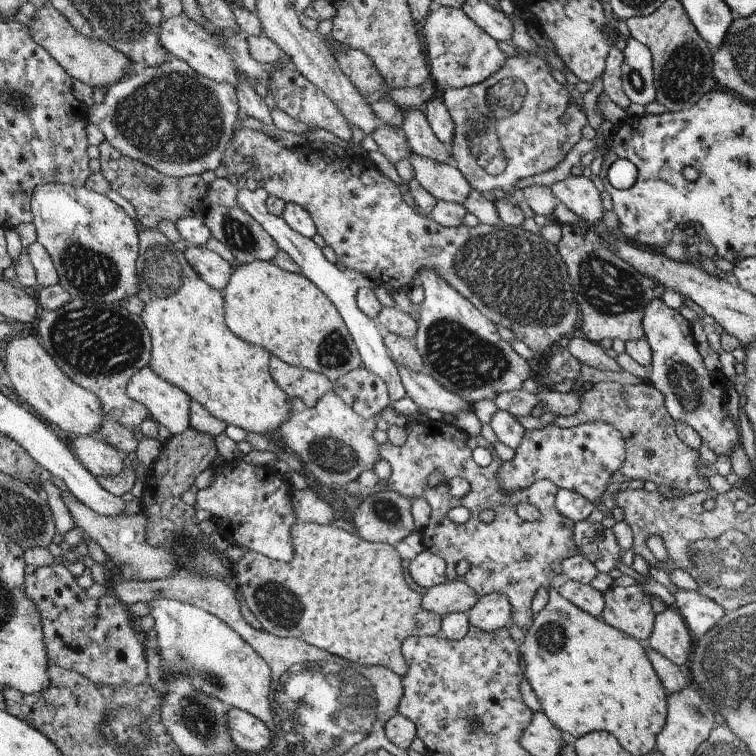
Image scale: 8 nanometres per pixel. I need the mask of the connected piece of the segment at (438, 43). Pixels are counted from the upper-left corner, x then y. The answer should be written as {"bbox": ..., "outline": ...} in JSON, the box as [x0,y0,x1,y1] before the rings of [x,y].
{"bbox":[422,6,507,90],"outline":[[[434,6],[425,19],[422,34],[429,50],[430,78],[444,90],[478,84],[505,63],[507,55],[498,48],[497,40],[486,34],[462,9]]]}

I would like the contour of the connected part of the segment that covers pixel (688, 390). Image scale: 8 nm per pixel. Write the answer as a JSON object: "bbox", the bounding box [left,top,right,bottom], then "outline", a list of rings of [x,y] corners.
{"bbox":[641,297,741,456],"outline":[[[656,297],[646,305],[641,323],[645,332],[645,339],[651,346],[652,351],[648,382],[664,395],[665,407],[668,409],[670,416],[676,421],[687,422],[700,434],[703,442],[706,442],[716,455],[726,454],[730,456],[732,446],[738,444],[741,438],[739,438],[738,430],[736,430],[736,426],[727,411],[726,402],[728,402],[727,391],[729,380],[722,371],[710,372],[706,368],[701,354],[695,345],[692,324],[680,314],[679,309],[668,307],[662,301],[661,297]]]}

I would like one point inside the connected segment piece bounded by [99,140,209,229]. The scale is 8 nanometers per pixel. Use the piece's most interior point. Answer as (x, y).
(156, 196)

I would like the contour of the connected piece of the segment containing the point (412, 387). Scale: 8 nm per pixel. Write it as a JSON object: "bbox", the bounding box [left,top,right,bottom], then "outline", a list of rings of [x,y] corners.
{"bbox":[397,364,472,416],"outline":[[[397,364],[399,375],[407,396],[424,410],[439,410],[457,416],[462,409],[472,409],[461,396],[445,389],[435,378],[424,371],[415,371],[407,366]]]}

